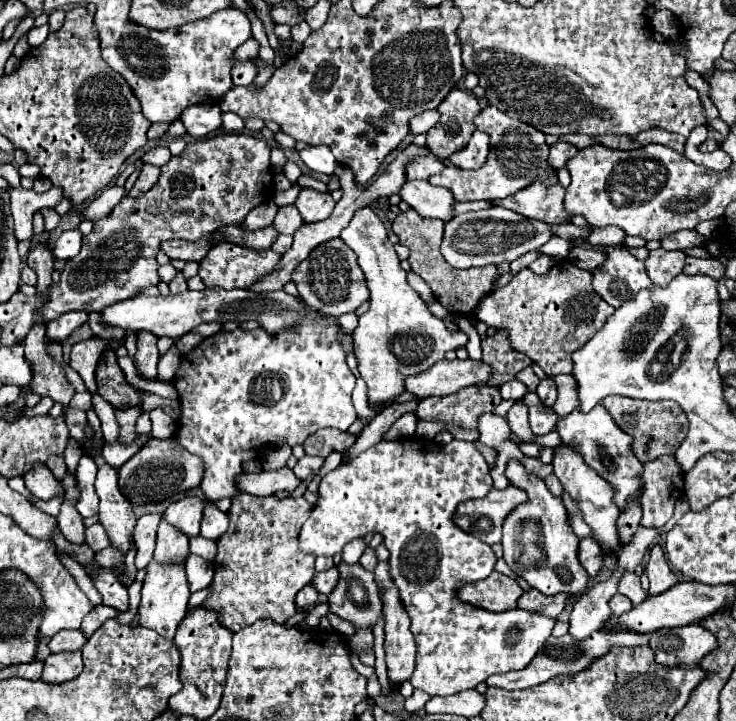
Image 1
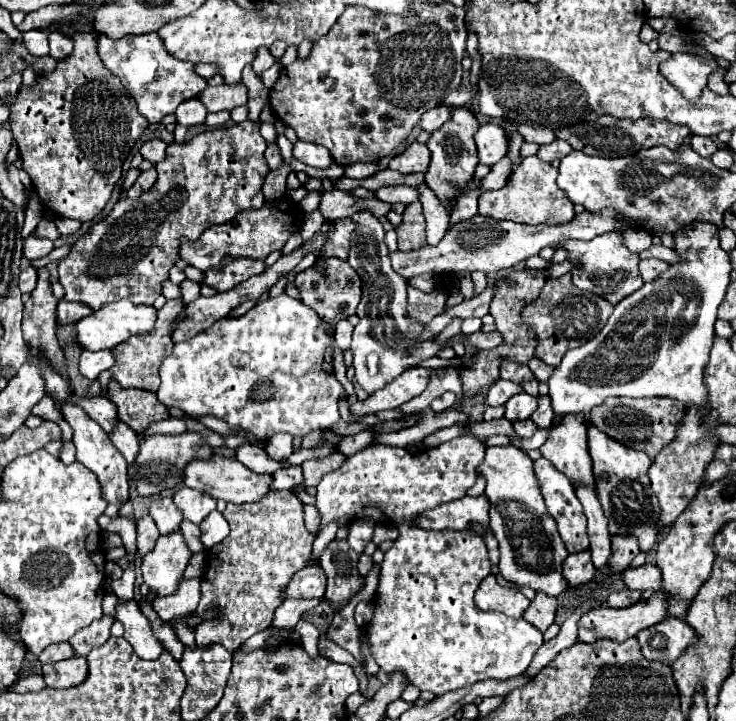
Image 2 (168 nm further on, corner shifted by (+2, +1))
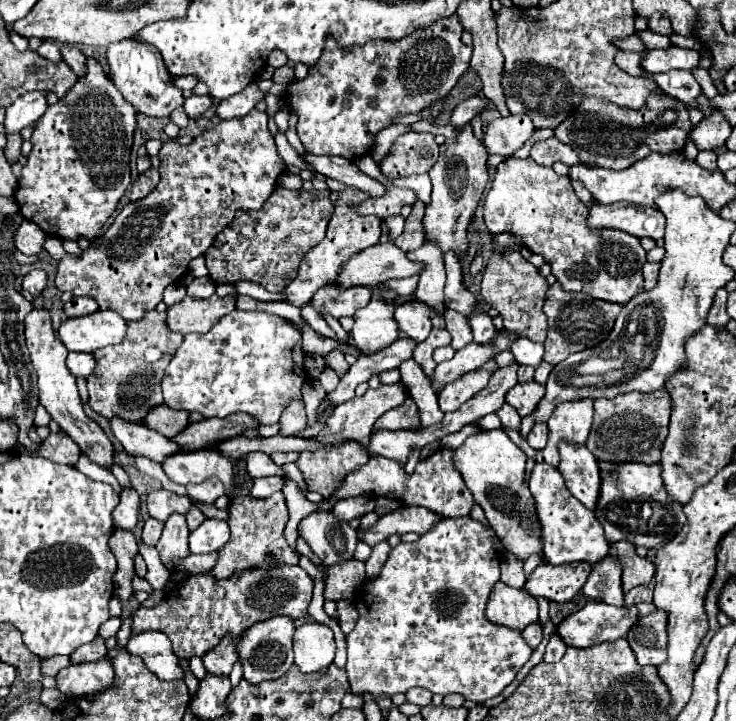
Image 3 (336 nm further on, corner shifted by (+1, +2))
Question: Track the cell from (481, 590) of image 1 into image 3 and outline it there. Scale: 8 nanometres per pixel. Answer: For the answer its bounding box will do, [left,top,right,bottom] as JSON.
[486,580,538,630]

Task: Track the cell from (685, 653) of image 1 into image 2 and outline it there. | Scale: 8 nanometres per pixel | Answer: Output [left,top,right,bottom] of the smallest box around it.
[637,617,693,665]

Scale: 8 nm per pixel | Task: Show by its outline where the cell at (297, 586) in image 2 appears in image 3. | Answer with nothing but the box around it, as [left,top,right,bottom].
[132,566,314,658]

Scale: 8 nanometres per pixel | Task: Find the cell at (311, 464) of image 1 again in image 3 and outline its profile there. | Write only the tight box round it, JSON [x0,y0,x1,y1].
[250,476,284,498]

